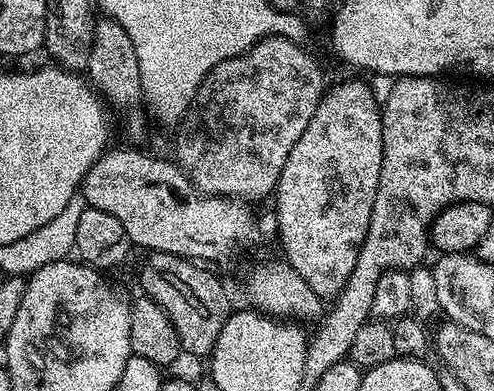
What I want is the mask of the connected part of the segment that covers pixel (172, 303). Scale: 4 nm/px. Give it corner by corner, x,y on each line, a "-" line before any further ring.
151,252
150,257
142,265
143,294
148,295
158,306
166,312
172,327
176,327
178,344
183,354
191,353
194,357
209,358
210,352
216,347
216,339
220,339
220,331
224,331
224,323
230,318
232,306
222,281
214,273
209,273
209,268
195,263
189,257
177,257
171,253

